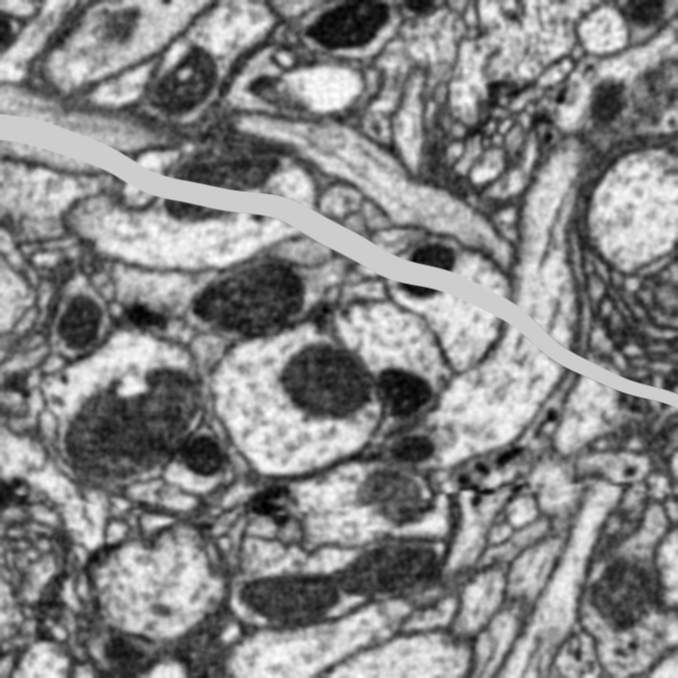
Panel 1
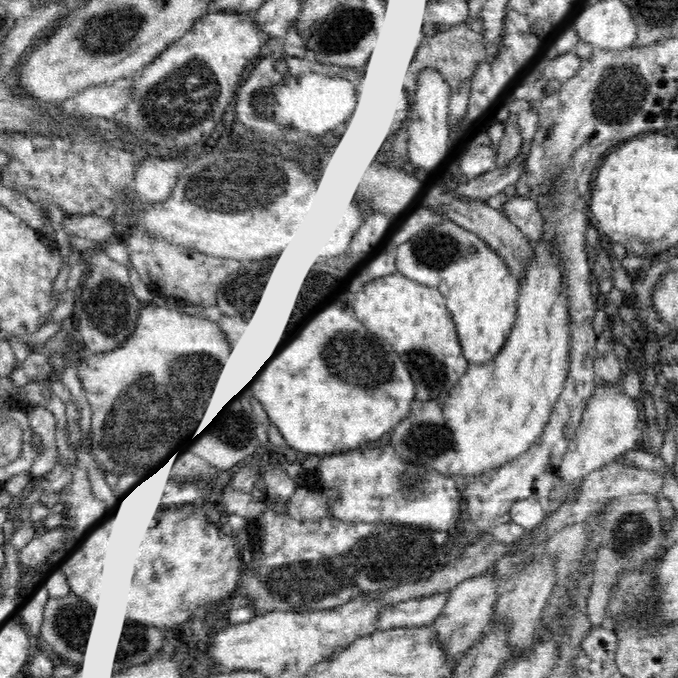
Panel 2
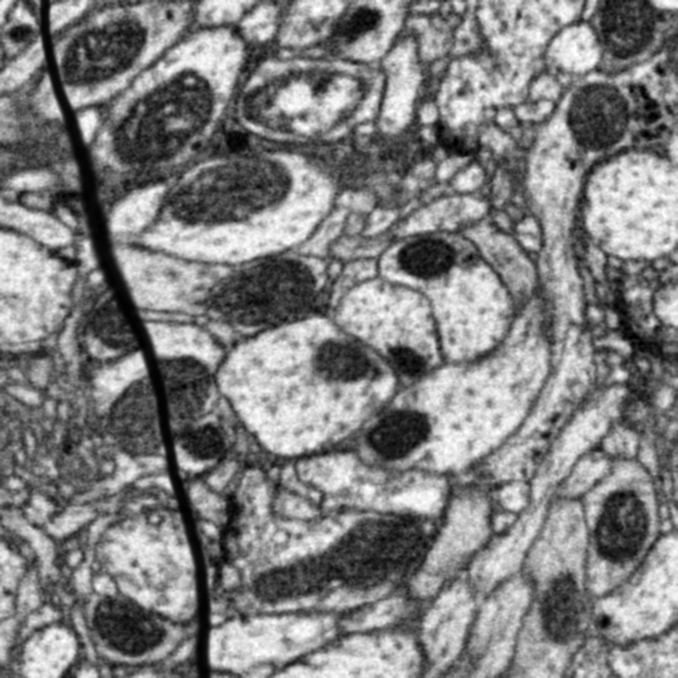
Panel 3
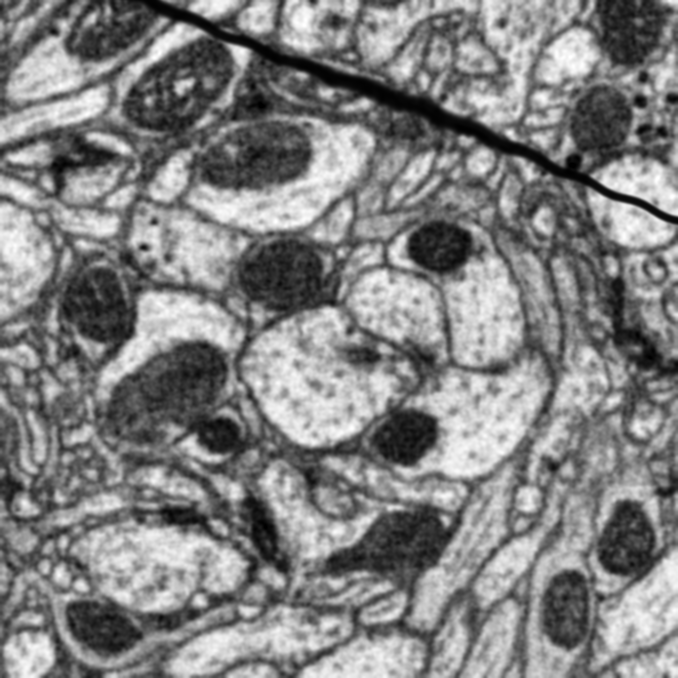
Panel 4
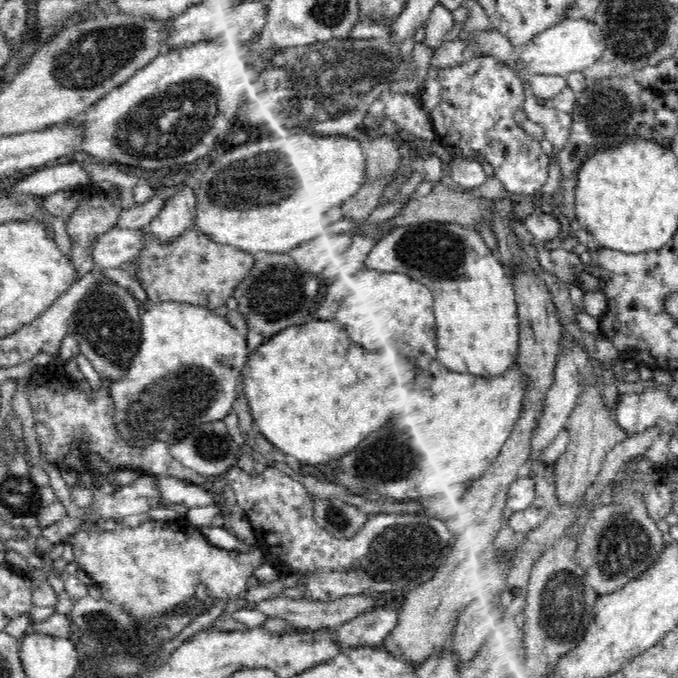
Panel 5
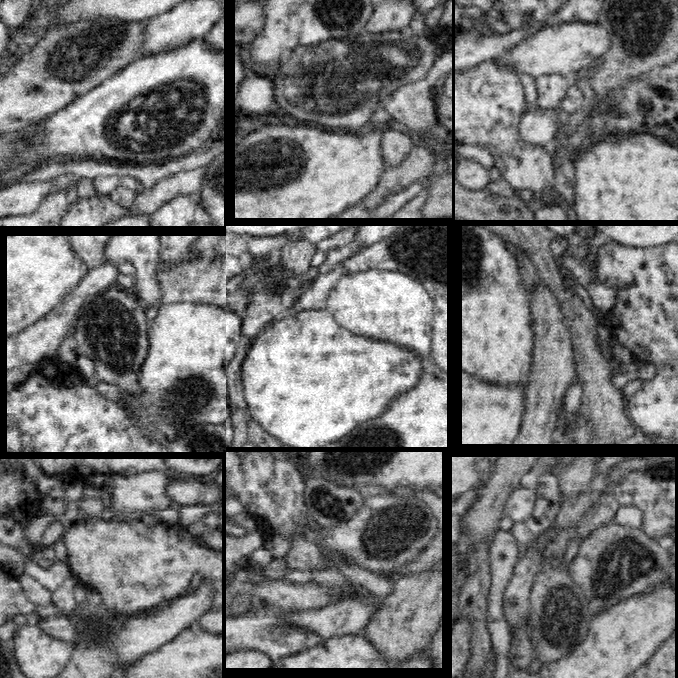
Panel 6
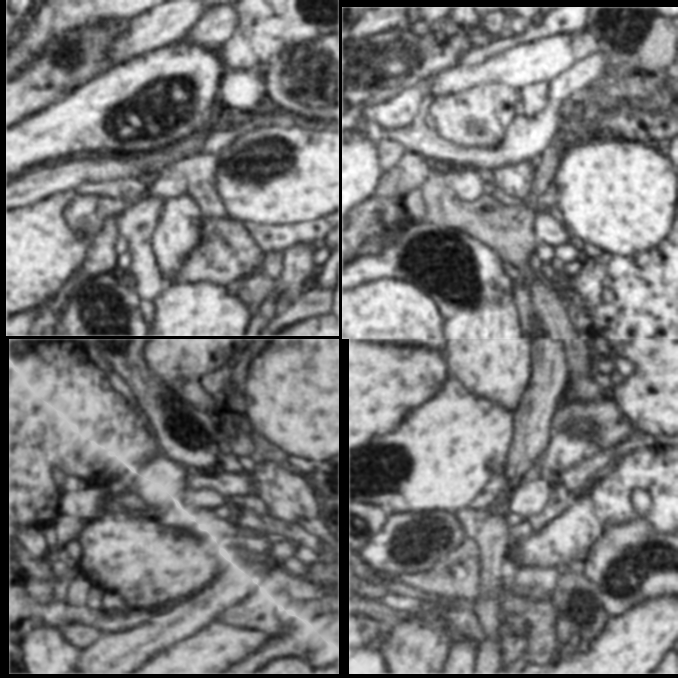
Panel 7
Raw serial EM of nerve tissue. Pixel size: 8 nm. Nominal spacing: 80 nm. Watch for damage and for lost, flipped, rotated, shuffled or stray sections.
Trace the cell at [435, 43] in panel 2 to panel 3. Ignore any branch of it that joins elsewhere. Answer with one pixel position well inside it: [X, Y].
[436, 37]

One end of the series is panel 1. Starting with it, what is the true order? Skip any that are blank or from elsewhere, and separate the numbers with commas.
1, 2, 3, 4, 5, 6, 7

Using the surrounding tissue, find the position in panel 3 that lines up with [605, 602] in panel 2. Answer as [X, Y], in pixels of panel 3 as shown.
[595, 596]

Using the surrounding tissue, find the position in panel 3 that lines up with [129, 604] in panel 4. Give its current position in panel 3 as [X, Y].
[146, 602]

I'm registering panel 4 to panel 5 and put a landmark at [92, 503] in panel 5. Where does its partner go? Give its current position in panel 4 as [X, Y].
[86, 496]

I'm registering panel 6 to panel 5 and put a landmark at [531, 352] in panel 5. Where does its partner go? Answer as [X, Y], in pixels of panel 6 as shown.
[544, 349]

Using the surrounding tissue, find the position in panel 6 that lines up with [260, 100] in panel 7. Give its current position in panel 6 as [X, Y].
[273, 104]

